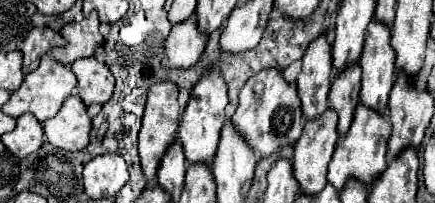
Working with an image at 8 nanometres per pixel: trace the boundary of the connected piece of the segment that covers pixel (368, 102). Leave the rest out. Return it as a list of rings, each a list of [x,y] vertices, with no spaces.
[[[372,20],[368,26],[360,68],[362,68],[360,104],[384,114],[388,108],[390,90],[396,82],[396,72],[394,50],[390,46],[390,28],[378,24],[376,20]]]

